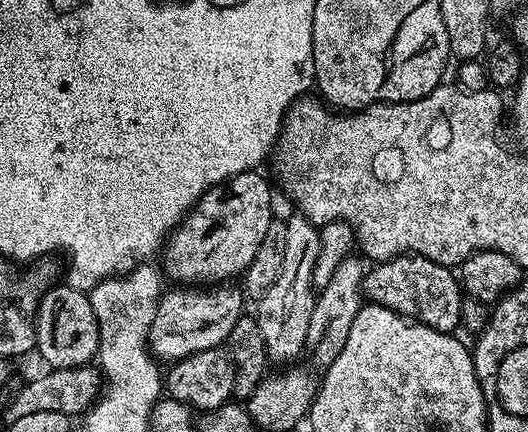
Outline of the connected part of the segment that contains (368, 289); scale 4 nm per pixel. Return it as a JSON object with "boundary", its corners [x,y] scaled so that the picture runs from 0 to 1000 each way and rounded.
{"boundary":[[[763,593],[703,613],[693,627],[689,681],[706,706],[746,718],[767,736],[782,736],[786,745],[801,745],[843,773],[866,766],[875,752],[879,674],[862,627],[809,597]]]}

